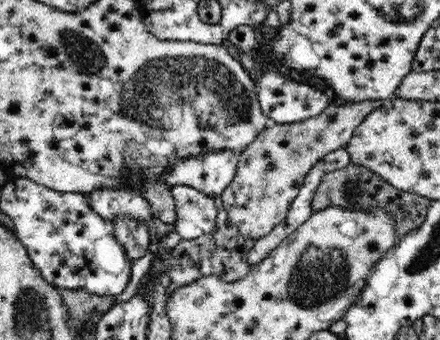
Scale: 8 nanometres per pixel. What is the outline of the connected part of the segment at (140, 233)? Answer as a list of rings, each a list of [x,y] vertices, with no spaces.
[[[131,218],[114,220],[112,225],[114,225],[114,236],[118,244],[124,247],[126,256],[132,263],[146,254],[148,246],[151,246],[147,226]]]

